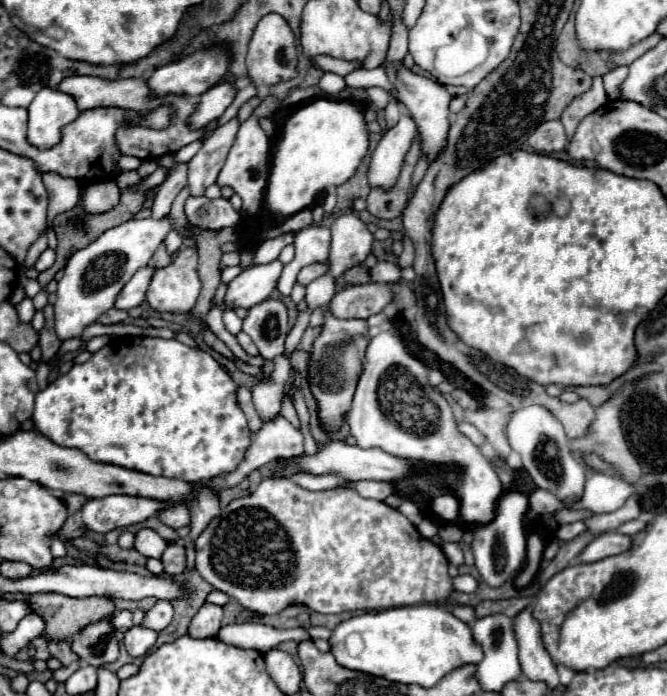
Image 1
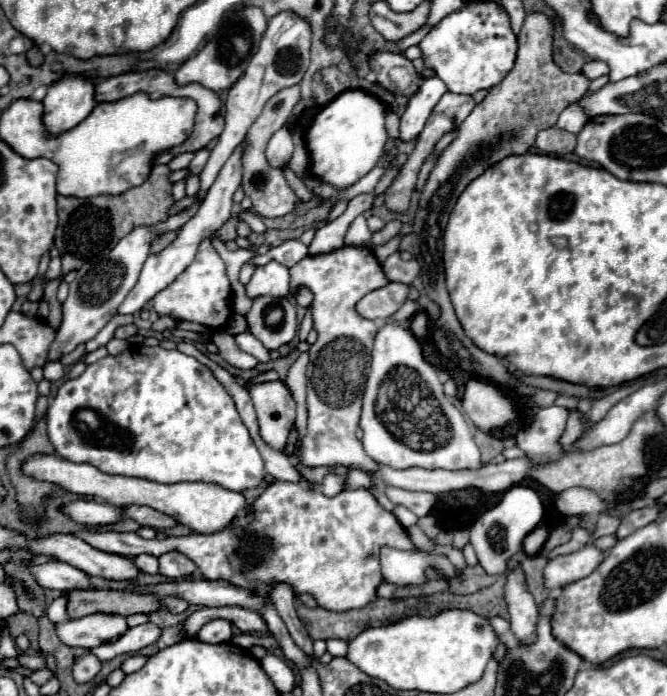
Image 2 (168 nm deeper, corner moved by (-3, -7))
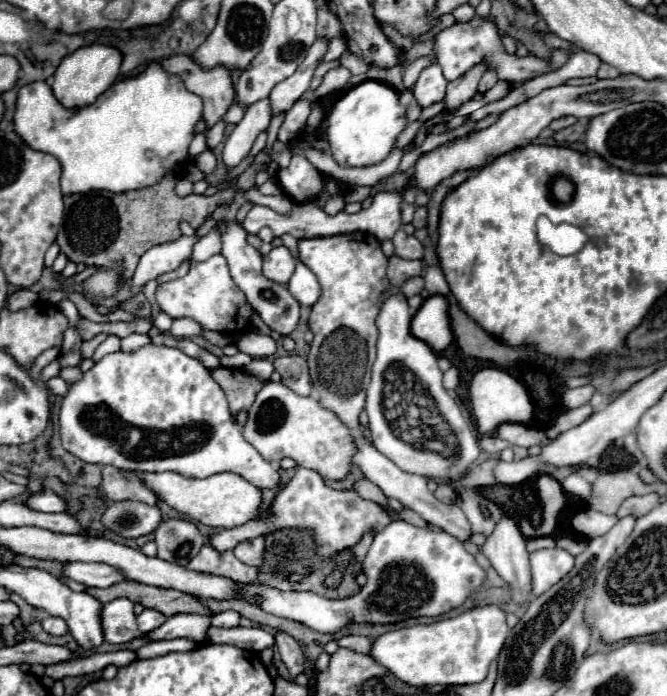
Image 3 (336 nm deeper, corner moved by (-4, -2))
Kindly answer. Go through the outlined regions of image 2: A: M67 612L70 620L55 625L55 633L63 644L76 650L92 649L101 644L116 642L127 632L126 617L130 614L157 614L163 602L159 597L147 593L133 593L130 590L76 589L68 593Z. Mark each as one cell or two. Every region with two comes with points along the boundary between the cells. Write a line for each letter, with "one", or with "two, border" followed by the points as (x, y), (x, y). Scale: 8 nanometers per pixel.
A: two, border (126, 616), (120, 613), (97, 611), (70, 619)

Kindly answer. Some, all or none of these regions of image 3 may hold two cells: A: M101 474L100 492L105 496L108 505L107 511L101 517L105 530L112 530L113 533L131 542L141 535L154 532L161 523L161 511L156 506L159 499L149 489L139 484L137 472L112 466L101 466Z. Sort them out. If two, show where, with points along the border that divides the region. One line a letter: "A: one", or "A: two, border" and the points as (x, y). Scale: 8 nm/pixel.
A: two, border (107, 500), (119, 501), (129, 499), (155, 506)

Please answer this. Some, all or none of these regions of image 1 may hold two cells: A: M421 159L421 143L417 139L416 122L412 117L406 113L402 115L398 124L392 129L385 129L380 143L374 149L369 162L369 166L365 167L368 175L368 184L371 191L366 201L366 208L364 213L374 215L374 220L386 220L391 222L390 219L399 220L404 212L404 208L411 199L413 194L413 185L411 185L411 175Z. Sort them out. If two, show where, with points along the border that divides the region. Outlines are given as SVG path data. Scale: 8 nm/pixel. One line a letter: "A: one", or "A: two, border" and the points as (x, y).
A: two, border (416, 137), (405, 153), (394, 186), (389, 190), (378, 187), (372, 189)

